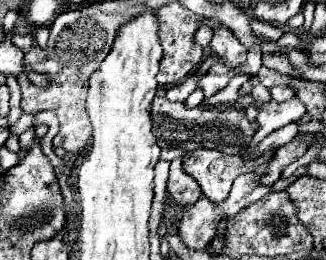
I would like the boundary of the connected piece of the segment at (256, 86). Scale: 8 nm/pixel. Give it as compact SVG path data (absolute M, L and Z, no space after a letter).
M253 76L253 92L251 92L251 96L255 98L255 100L259 100L259 102L271 102L271 94L269 94L269 90L263 86L263 84L259 84L259 80Z

